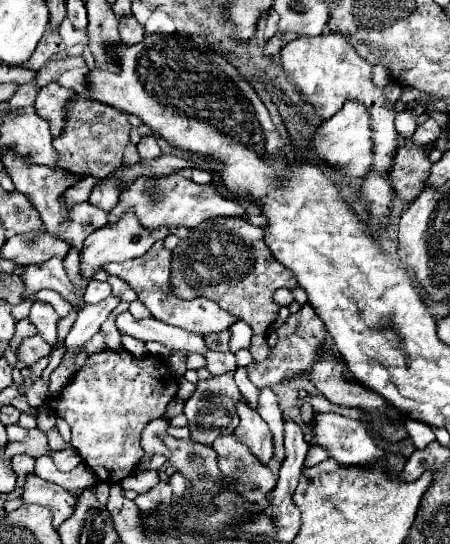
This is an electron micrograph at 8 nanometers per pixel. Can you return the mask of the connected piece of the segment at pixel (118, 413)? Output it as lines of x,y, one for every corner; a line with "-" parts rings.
102,350
88,356
88,362
74,374
60,396
50,400
50,408
70,424
72,446
98,480
118,484
136,470
144,454
140,444
142,428
150,420
164,416
176,390
176,378
164,360
154,356
134,358
126,350

